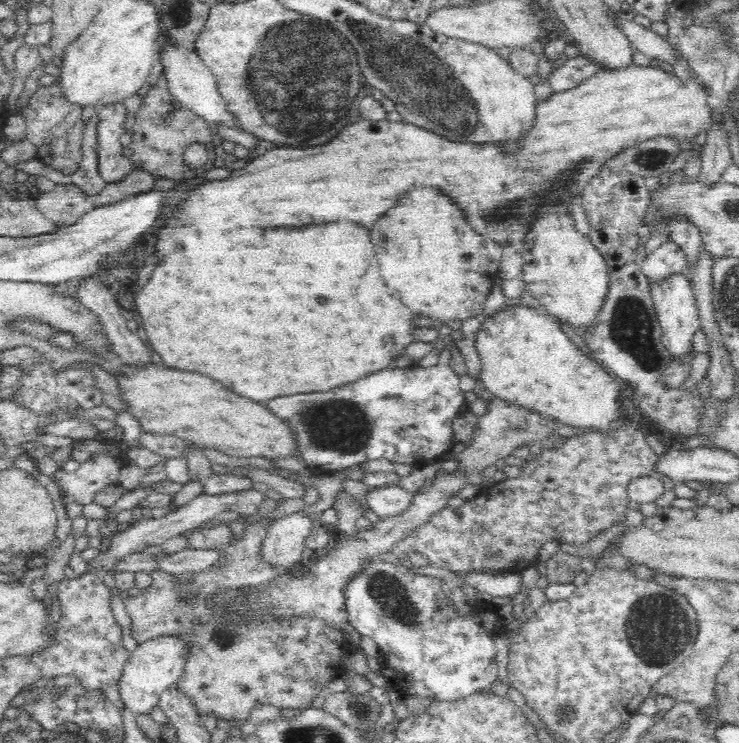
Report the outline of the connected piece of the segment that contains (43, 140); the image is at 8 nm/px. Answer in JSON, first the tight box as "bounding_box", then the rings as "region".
{"bounding_box":[25,80,85,176],"region":[[[58,80],[50,87],[40,86],[38,90],[33,94],[29,101],[26,118],[26,134],[25,139],[36,147],[36,159],[40,161],[40,164],[48,170],[54,170],[54,172],[60,172],[60,174],[66,174],[72,176],[82,166],[85,158],[85,151],[83,150],[84,134],[83,129],[85,124],[82,122],[82,110],[78,107],[72,107],[68,105],[64,98],[62,98],[62,91],[60,91],[60,84]]]}

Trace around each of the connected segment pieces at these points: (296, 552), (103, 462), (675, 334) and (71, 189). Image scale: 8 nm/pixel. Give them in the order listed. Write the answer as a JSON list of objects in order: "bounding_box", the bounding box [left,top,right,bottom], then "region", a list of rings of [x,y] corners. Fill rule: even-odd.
[{"bounding_box":[264,511,318,569],"region":[[[304,511],[295,512],[271,523],[270,538],[264,542],[267,560],[289,569],[307,558],[306,538],[318,525]]]},{"bounding_box":[50,453,122,510],"region":[[[100,453],[88,461],[80,462],[80,468],[66,472],[59,466],[50,477],[59,489],[59,499],[64,510],[72,504],[86,506],[96,502],[96,494],[104,492],[108,486],[119,484],[122,462]]]},{"bounding_box":[650,271,701,358],"region":[[[674,271],[672,274],[652,279],[650,294],[656,314],[662,326],[662,338],[666,347],[676,355],[676,358],[692,349],[692,336],[701,328],[699,321],[699,308],[696,302],[696,293],[691,278],[686,271]]]},{"bounding_box":[35,184,94,229],"region":[[[58,184],[50,194],[35,200],[35,205],[56,229],[62,229],[77,224],[87,211],[94,209],[94,200],[78,186]]]}]

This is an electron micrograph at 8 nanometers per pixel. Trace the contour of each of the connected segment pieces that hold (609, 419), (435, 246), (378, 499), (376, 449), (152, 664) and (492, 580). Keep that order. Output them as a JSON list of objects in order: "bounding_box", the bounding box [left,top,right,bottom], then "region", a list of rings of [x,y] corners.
[{"bounding_box":[476,306,622,432],"region":[[[512,306],[501,310],[494,317],[482,322],[477,332],[476,348],[481,357],[481,371],[478,375],[488,392],[495,394],[508,406],[526,409],[530,414],[591,432],[608,431],[608,428],[622,420],[620,384],[608,375],[581,346],[574,340],[557,319],[542,308]]]},{"bounding_box":[372,184,502,322],"region":[[[416,184],[410,190],[404,190],[396,198],[394,206],[374,224],[372,240],[380,254],[384,280],[388,282],[388,286],[404,294],[404,302],[408,302],[408,306],[416,306],[426,316],[442,322],[481,317],[484,302],[499,277],[502,244],[478,233],[460,204],[446,196],[446,192],[428,184]]]},{"bounding_box":[367,486,415,518],"region":[[[400,486],[380,488],[370,491],[367,495],[367,503],[372,510],[384,518],[402,516],[414,506],[415,493]]]},{"bounding_box":[266,364,466,473],"region":[[[436,364],[436,366],[424,366],[424,368],[413,366],[382,370],[380,374],[372,374],[370,378],[364,378],[362,382],[356,382],[356,384],[342,386],[340,390],[332,390],[332,392],[326,392],[326,394],[294,394],[294,396],[284,396],[284,398],[272,398],[272,400],[266,401],[266,406],[268,406],[274,414],[280,415],[280,417],[286,419],[294,429],[298,429],[298,443],[300,443],[300,447],[302,447],[304,462],[306,462],[308,466],[314,466],[314,468],[324,470],[327,473],[340,471],[343,468],[352,468],[352,466],[357,467],[367,460],[378,460],[380,458],[386,458],[393,463],[401,462],[417,466],[422,463],[424,457],[428,459],[434,458],[435,456],[446,457],[455,441],[453,439],[452,420],[460,417],[464,402],[466,402],[466,394],[460,389],[460,379],[456,376],[454,369],[450,366],[444,366],[444,364]]]},{"bounding_box":[119,639,186,716],"region":[[[157,639],[140,643],[131,652],[119,680],[119,695],[126,709],[134,715],[150,716],[152,710],[160,705],[163,692],[179,682],[184,668],[186,645],[178,639]]]},{"bounding_box":[457,571,526,600],"region":[[[469,571],[469,573],[464,573],[463,578],[457,584],[466,584],[474,588],[478,594],[489,595],[491,598],[498,598],[498,600],[516,600],[526,591],[524,578],[520,573],[492,575]]]}]

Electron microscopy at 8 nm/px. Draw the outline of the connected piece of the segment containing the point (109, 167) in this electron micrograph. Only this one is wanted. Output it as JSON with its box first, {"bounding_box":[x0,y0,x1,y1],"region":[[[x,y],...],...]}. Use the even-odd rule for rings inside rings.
{"bounding_box":[96,105,133,183],"region":[[[122,105],[104,107],[98,111],[96,124],[96,145],[99,159],[99,171],[107,183],[122,180],[132,171],[133,162],[128,160],[121,146],[120,138],[126,124],[126,108]]]}

